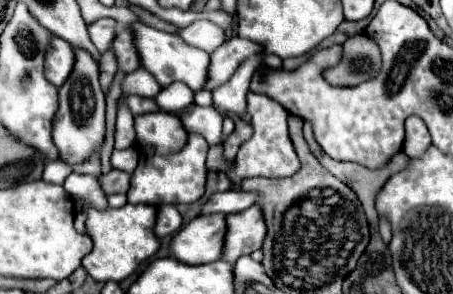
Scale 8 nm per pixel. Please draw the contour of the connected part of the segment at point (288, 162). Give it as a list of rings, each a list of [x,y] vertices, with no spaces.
[[[248,91],[246,113],[250,115],[252,137],[240,145],[234,165],[230,165],[226,171],[226,177],[230,179],[230,183],[240,185],[248,177],[290,177],[294,175],[300,169],[300,161],[288,135],[288,125],[286,125],[288,111],[278,101],[270,99],[268,95]]]

